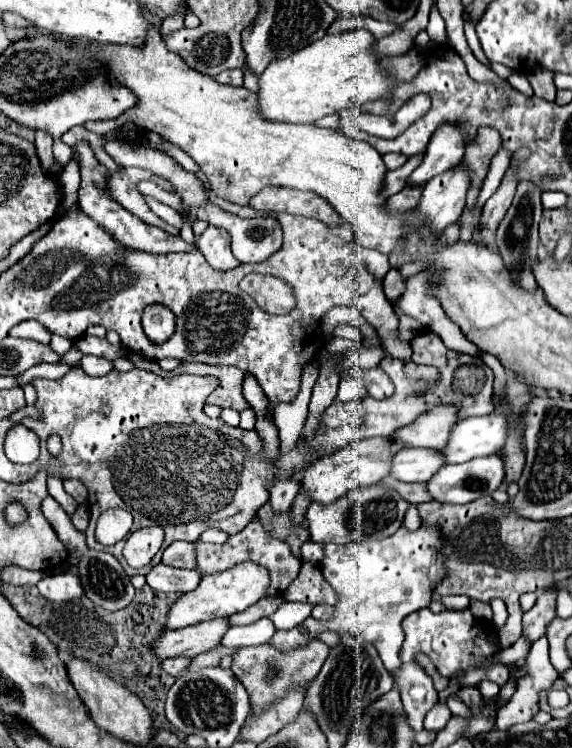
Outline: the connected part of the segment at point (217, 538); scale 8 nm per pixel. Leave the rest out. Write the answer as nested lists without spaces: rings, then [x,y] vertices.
[[[210,529],[210,531],[204,531],[200,537],[198,537],[198,541],[194,541],[194,543],[224,543],[228,539],[228,535],[224,533],[224,531],[214,531],[214,529]]]

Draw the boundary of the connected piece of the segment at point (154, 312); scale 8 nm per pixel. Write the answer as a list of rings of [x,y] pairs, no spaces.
[[[150,305],[142,315],[142,327],[154,345],[162,345],[174,333],[174,315],[162,305]]]

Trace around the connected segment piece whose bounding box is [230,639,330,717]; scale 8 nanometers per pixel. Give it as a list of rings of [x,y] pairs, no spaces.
[[[312,639],[302,647],[286,651],[278,651],[272,643],[264,643],[256,647],[242,647],[238,653],[234,653],[234,663],[230,669],[242,681],[250,695],[252,717],[260,717],[272,703],[282,699],[288,691],[298,691],[306,687],[318,675],[328,651],[330,649],[326,643],[322,643],[320,639]]]

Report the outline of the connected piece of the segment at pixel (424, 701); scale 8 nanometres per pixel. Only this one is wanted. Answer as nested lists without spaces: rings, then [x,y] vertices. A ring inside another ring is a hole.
[[[402,663],[402,671],[398,671],[394,679],[402,695],[408,725],[412,731],[422,731],[426,711],[438,703],[438,691],[434,689],[432,677],[418,663]]]

